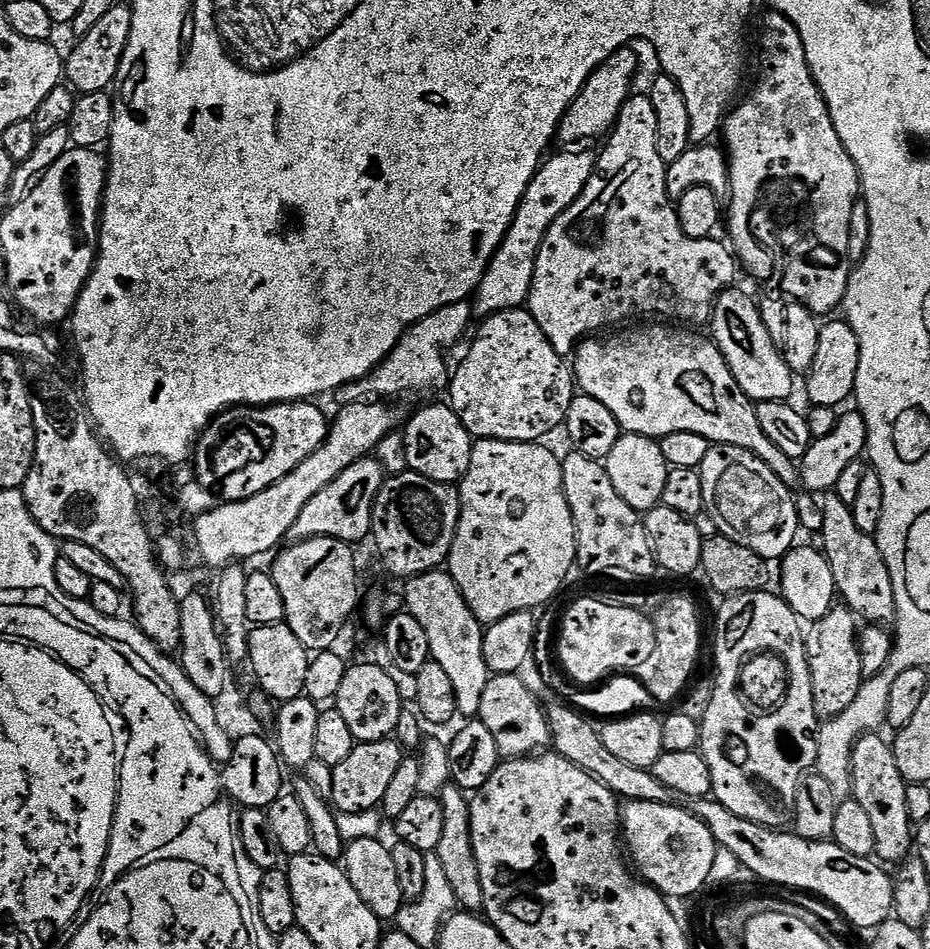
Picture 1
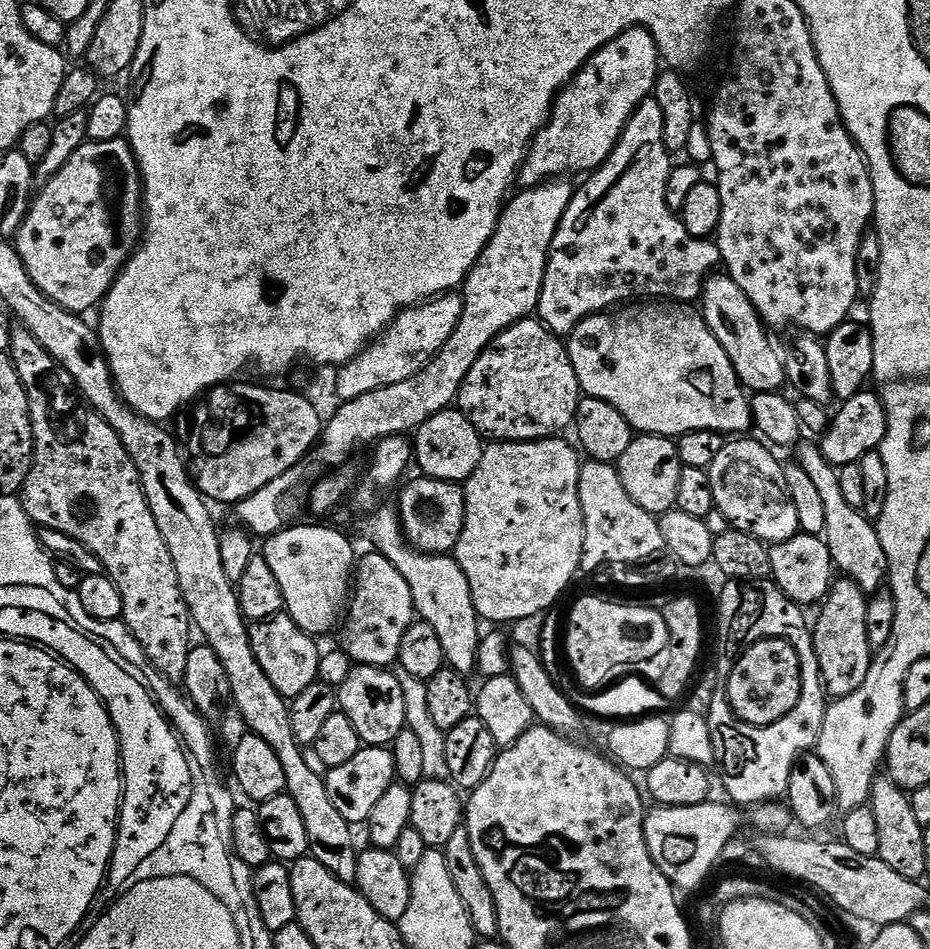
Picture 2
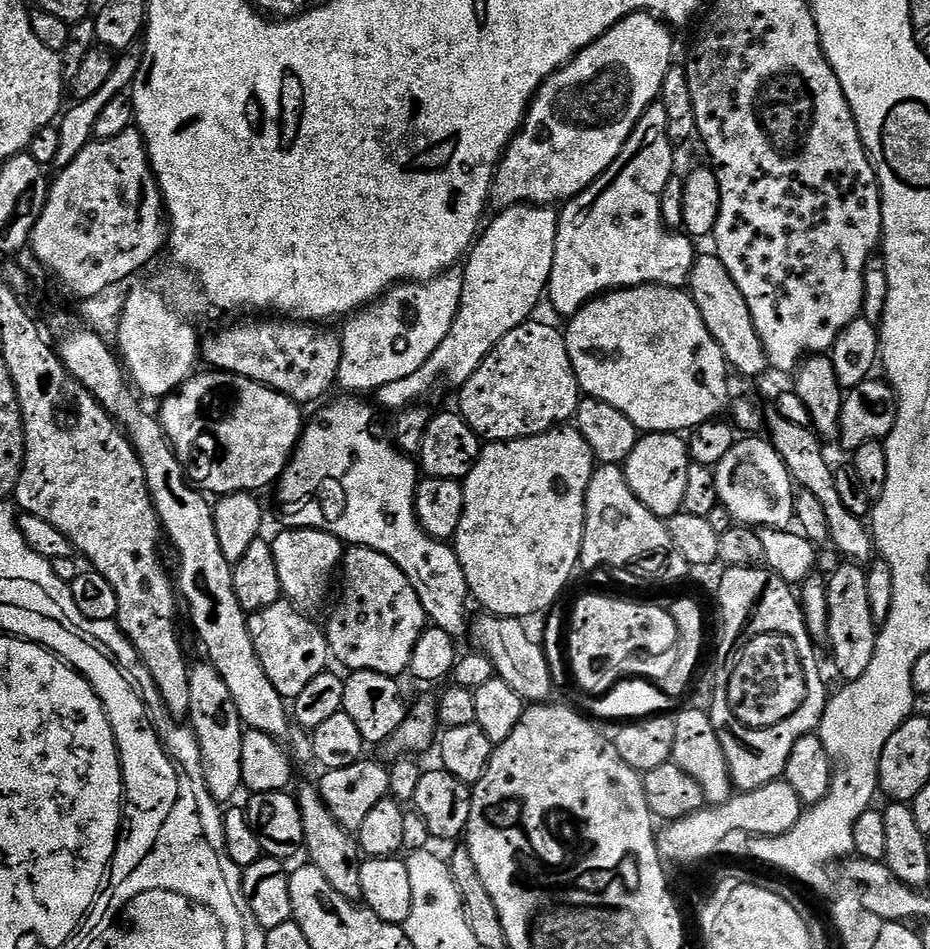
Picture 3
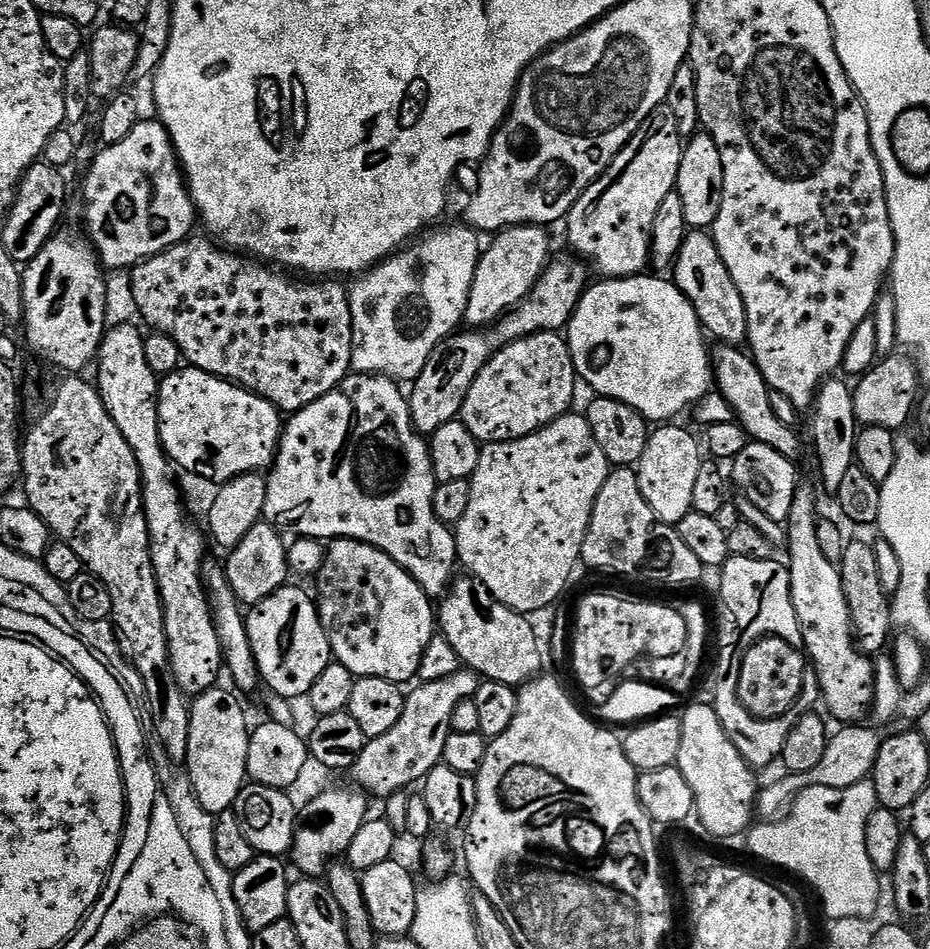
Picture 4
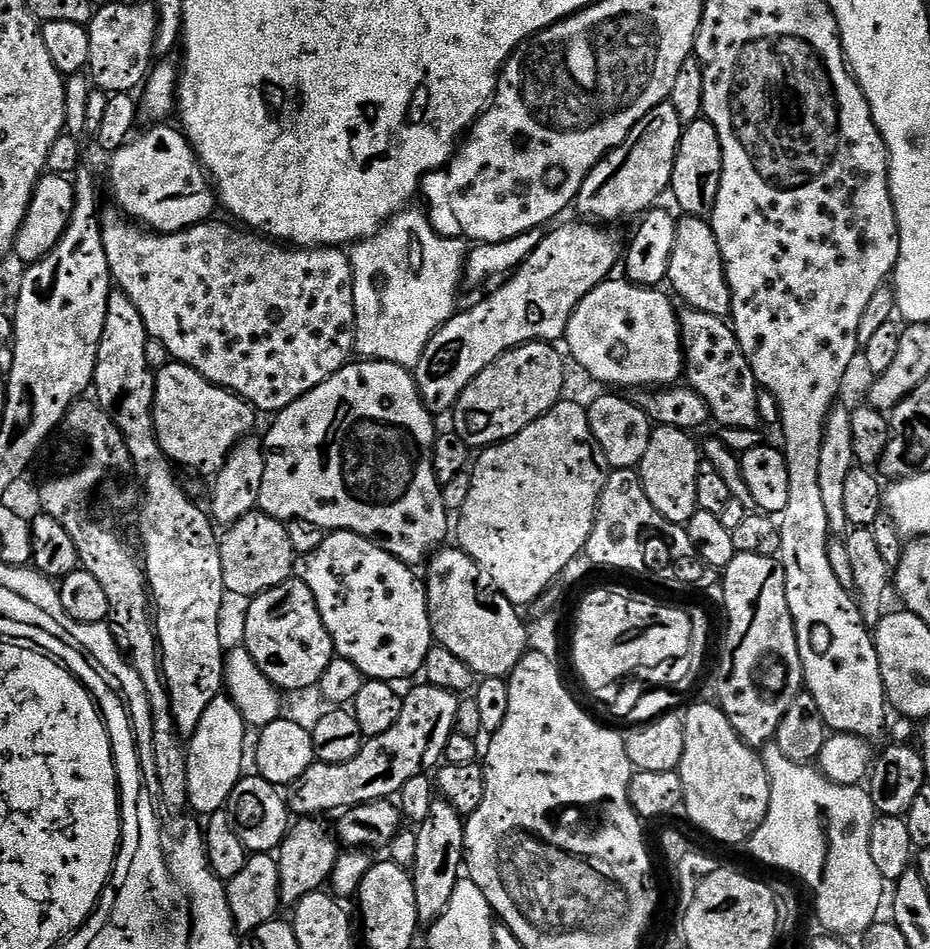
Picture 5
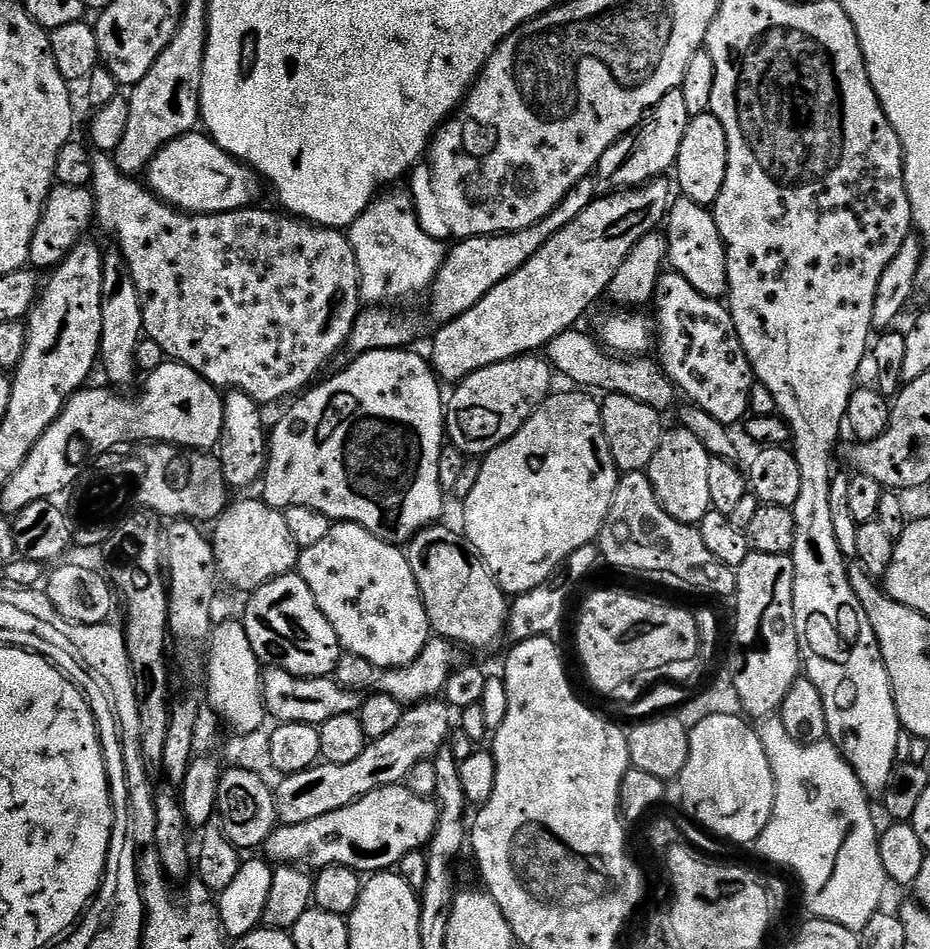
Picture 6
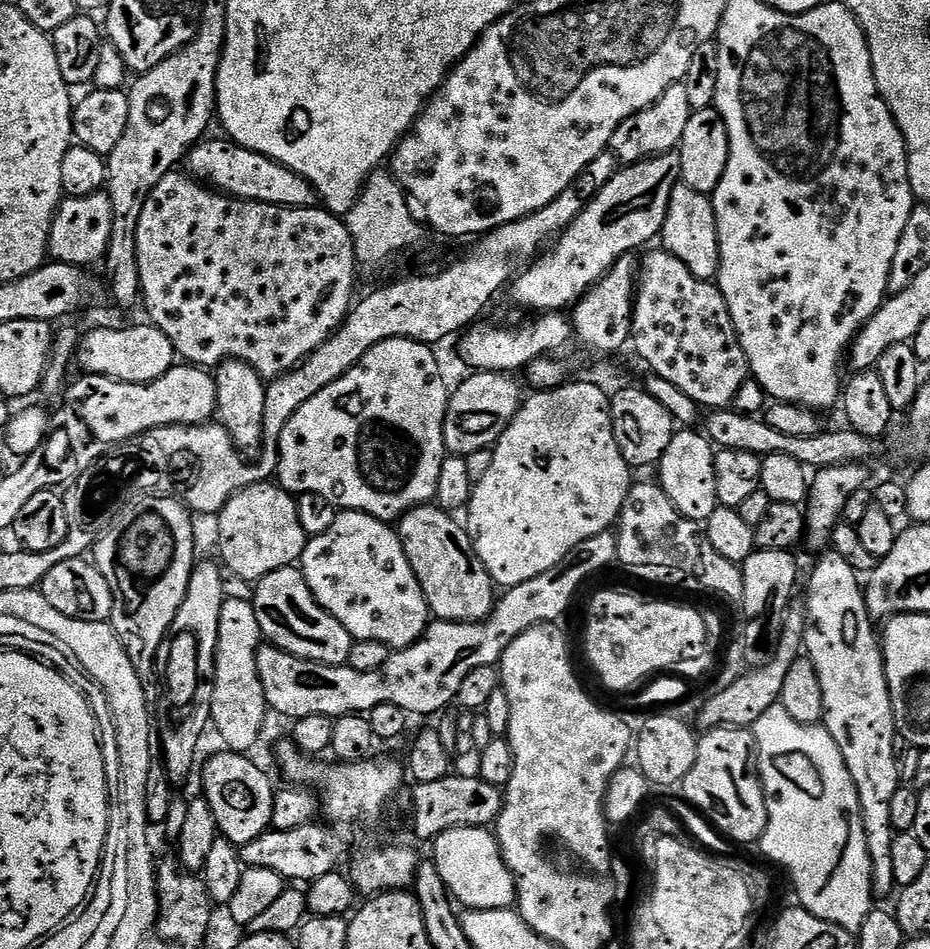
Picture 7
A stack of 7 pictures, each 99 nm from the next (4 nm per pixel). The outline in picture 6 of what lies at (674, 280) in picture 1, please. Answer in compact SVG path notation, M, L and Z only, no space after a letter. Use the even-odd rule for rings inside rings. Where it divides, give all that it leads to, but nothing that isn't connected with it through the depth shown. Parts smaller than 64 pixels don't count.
M678 90L668 92L666 98L659 100L632 131L612 144L606 154L602 154L594 169L597 189L601 193L611 194L629 188L639 188L641 184L659 180L665 174L671 173L676 167L678 146L682 146L682 134L686 134L689 119L686 98L682 98Z

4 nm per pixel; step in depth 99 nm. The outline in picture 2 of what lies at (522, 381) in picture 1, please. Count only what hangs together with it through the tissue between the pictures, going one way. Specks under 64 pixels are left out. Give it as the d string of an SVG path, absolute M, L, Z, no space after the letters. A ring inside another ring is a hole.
M539 319L519 320L507 328L491 346L470 366L466 382L458 397L459 411L485 437L496 442L519 442L555 437L563 428L573 427L582 393L561 337L552 335Z

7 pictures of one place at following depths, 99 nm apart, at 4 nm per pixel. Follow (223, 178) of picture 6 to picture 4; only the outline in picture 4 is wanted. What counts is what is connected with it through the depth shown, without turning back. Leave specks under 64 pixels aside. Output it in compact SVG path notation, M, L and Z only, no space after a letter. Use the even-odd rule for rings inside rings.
M144 118L137 119L134 130L130 130L130 134L126 134L126 138L122 138L122 142L117 144L110 144L101 147L99 151L93 155L91 163L87 165L86 171L88 173L84 176L84 185L80 188L80 196L84 199L84 228L87 239L90 241L92 247L95 249L96 255L99 257L99 263L105 269L110 270L128 270L140 263L141 260L149 260L151 256L156 256L160 252L167 252L175 249L177 244L189 239L193 235L192 223L195 225L198 220L198 213L194 205L192 205L192 198L188 194L188 186L184 178L183 171L180 167L179 161L176 159L176 152L172 146L172 140L168 137L168 132L164 129L164 125L160 123L159 119L151 118L152 120L144 120Z

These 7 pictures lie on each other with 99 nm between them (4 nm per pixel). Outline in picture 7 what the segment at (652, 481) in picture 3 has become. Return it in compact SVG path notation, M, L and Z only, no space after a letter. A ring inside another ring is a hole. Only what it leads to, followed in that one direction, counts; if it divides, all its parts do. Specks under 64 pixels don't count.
M680 430L673 435L670 446L666 446L666 454L662 454L658 471L658 483L670 498L672 507L685 516L689 522L707 522L710 514L718 507L716 502L716 487L714 486L714 448L707 436L696 430Z

